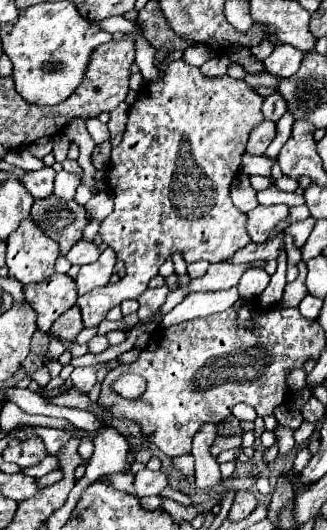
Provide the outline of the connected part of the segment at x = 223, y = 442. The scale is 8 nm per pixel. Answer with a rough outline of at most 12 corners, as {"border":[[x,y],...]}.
{"border":[[216,437],[210,447],[212,457],[216,459],[222,451],[238,447],[240,437]]}

